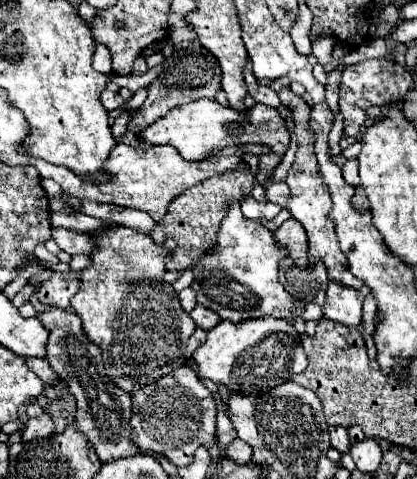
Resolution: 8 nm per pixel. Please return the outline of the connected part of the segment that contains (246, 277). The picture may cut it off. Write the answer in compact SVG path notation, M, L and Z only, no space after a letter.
M233 202L223 226L219 230L219 240L215 242L215 246L191 268L195 274L195 280L191 284L191 288L197 294L197 302L215 310L215 314L219 314L221 320L229 320L229 322L243 322L247 318L265 318L265 316L275 316L275 318L283 318L289 324L295 324L295 298L291 294L287 294L287 290L283 288L283 284L279 282L279 262L287 258L287 250L277 246L275 236L271 230L267 230L265 226L261 226L255 220L249 220L241 214L239 202Z

